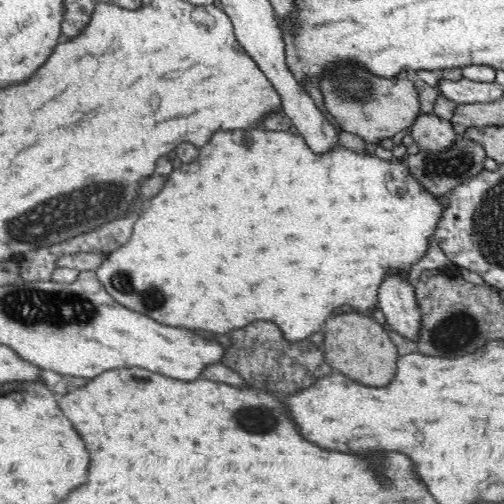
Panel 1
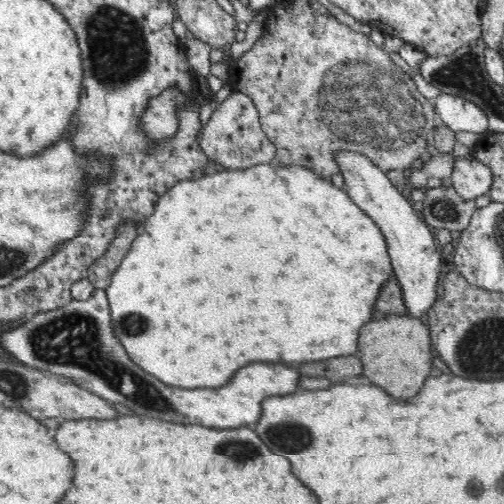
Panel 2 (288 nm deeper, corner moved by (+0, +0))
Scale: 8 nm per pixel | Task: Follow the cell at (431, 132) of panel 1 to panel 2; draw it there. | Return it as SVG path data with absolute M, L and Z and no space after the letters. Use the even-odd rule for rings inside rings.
M472 156L472 160L456 158L456 168L454 168L452 180L454 180L456 192L464 200L476 202L478 198L490 196L492 184L494 184L494 174L486 164L482 164L474 156Z

